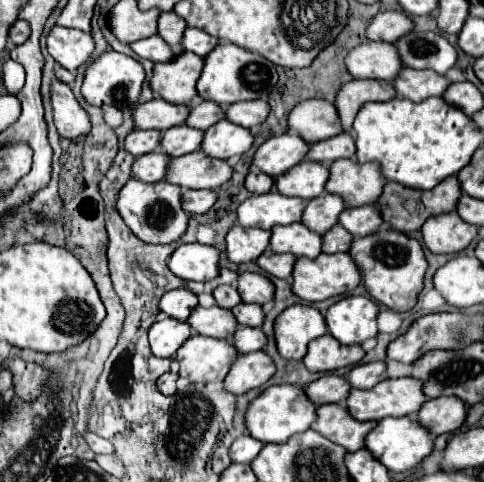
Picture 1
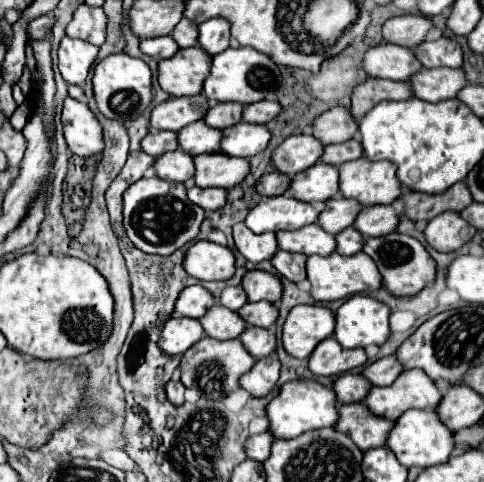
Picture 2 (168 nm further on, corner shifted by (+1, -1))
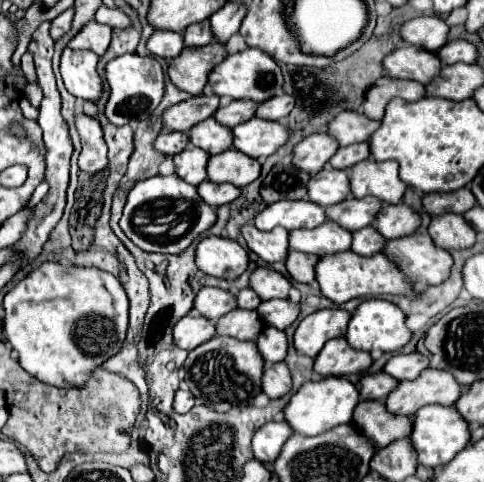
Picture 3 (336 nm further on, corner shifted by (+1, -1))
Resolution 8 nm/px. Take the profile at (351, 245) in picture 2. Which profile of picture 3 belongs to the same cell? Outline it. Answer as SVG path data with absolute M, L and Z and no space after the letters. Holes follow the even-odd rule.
M367 226L359 232L353 232L353 252L357 254L363 254L363 256L371 256L371 254L377 254L385 248L385 238L377 232L375 226Z

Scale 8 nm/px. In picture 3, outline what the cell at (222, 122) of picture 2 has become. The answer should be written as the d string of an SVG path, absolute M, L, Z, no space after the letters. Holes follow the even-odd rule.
M233 100L227 106L221 106L215 112L215 120L219 120L227 128L235 128L241 122L247 122L255 116L257 104L253 100Z

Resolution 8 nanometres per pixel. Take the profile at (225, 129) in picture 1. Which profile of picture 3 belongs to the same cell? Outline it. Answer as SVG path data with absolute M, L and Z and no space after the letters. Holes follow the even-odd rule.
M251 118L239 126L233 128L235 140L233 146L251 156L251 158L261 158L261 156L271 156L275 154L289 138L289 128L281 122L269 122L261 118Z

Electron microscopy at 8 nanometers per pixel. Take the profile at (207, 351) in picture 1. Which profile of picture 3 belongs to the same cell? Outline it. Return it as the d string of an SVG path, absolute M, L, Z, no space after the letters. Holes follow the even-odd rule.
M215 336L211 338L209 342L197 346L195 350L189 352L183 368L185 368L185 382L189 384L191 392L195 398L201 398L207 406L215 406L215 404L231 404L231 406L249 406L251 400L261 392L261 378L263 378L263 366L265 366L265 360L257 348L255 342L241 342L237 338L231 338L231 336Z

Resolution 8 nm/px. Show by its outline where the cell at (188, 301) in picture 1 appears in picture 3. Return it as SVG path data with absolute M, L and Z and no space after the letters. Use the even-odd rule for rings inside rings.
M205 286L199 292L199 296L195 298L195 310L211 320L219 320L221 316L225 316L227 312L231 312L235 308L237 308L235 296L227 290L221 290L221 288Z

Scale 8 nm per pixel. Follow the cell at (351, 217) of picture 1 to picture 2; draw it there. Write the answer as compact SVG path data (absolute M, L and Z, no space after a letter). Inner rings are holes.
M367 206L357 214L353 228L359 230L365 238L385 236L391 230L395 230L397 222L399 222L399 218L397 218L397 212L393 210L393 206Z

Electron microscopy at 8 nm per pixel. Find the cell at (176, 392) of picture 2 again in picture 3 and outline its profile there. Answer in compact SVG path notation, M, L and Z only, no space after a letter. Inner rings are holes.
M179 390L175 394L175 402L173 402L173 408L179 412L179 414L187 414L191 408L193 408L193 394L189 390Z

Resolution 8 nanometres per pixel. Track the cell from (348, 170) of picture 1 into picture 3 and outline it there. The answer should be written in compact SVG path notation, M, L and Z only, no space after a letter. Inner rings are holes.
M367 158L351 168L351 192L355 198L377 196L387 204L399 204L407 184L399 178L399 164Z

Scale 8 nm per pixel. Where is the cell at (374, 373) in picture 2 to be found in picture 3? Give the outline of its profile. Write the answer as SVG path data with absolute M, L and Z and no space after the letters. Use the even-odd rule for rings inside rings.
M419 352L415 354L397 354L393 356L383 372L397 376L397 380L415 380L425 368L429 368L429 360L425 356L421 356Z

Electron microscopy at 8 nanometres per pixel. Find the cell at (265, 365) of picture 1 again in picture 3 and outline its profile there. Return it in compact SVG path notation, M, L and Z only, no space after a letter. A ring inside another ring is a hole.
M279 362L279 364L273 364L273 366L265 366L263 392L269 398L281 398L291 388L293 388L293 378L291 378L289 366L285 362Z

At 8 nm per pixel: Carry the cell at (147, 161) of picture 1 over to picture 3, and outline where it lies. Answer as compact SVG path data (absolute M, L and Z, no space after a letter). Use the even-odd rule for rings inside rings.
M197 146L173 156L173 162L177 164L177 174L193 186L199 186L203 180L207 180L207 160L209 154Z

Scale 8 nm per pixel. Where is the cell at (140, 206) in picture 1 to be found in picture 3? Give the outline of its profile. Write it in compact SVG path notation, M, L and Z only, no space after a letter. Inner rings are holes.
M171 174L153 176L143 182L137 182L127 196L123 218L119 224L123 232L145 252L181 254L197 236L209 230L215 220L215 208L211 208L199 198L197 188L181 180L177 174Z

